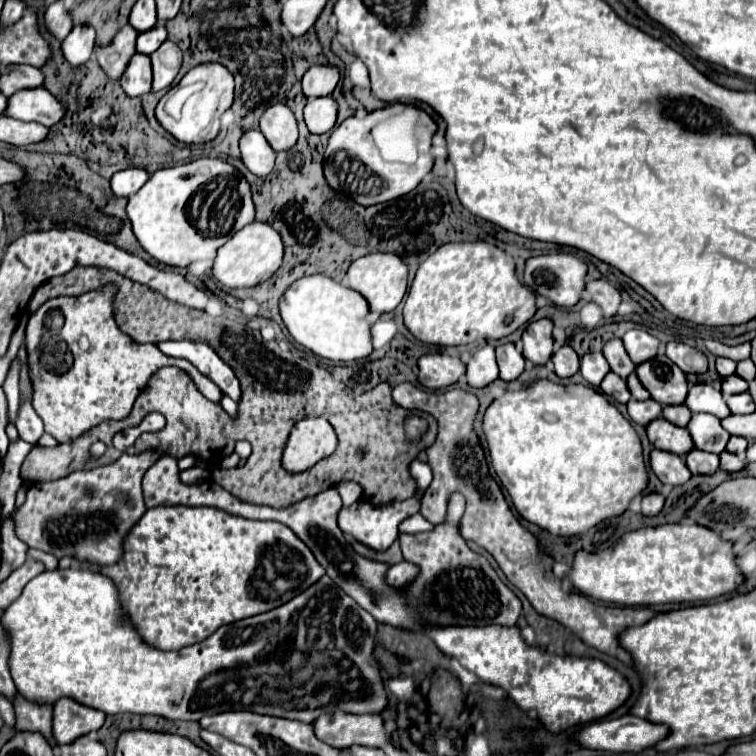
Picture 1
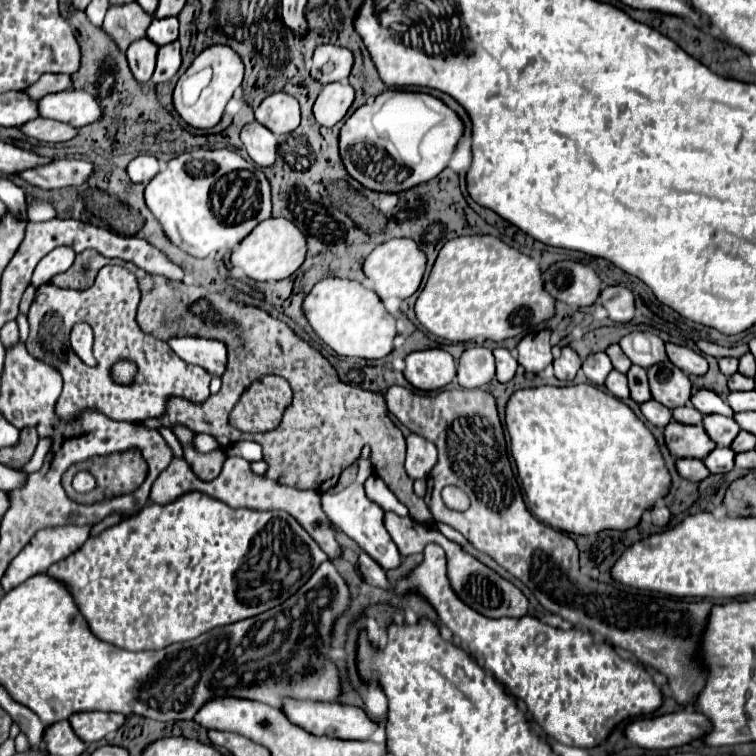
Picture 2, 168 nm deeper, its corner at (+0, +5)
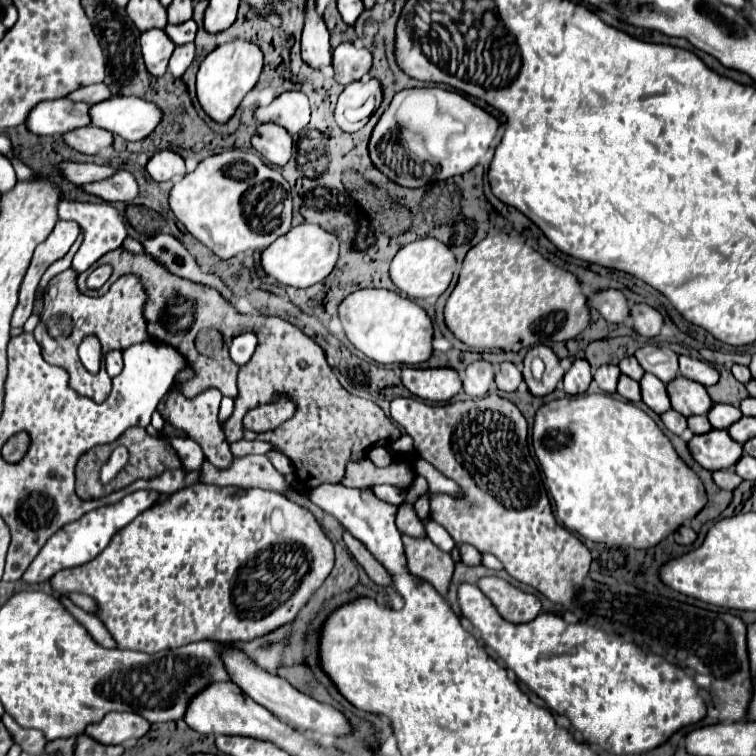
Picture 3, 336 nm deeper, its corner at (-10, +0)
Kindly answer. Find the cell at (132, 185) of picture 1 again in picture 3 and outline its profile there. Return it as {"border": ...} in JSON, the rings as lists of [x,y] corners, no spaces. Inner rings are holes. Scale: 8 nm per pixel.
{"border":[[[158,151],[146,165],[150,177],[154,181],[174,181],[174,179],[180,179],[186,175],[186,165],[184,165],[184,159],[174,153],[174,151]]]}

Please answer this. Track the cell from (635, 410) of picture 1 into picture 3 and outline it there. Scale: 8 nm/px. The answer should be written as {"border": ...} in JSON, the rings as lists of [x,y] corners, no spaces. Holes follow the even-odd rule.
{"border":[[[670,409],[668,413],[664,413],[664,415],[662,415],[662,421],[664,421],[664,425],[666,425],[672,433],[676,433],[676,435],[682,435],[682,433],[686,431],[686,417],[680,415],[680,413],[674,411],[674,409]]]}

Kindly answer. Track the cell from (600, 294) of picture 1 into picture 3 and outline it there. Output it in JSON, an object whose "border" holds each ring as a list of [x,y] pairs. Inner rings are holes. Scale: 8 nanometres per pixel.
{"border":[[[644,303],[632,305],[632,319],[634,319],[634,329],[644,337],[660,335],[660,329],[664,325],[664,317],[656,309]]]}

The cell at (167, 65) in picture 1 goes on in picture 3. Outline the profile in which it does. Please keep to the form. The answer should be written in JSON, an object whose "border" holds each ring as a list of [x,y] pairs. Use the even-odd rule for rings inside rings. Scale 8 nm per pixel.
{"border":[[[186,43],[186,45],[180,45],[174,49],[172,57],[170,57],[170,65],[168,65],[168,71],[174,75],[174,77],[182,77],[184,71],[190,67],[194,59],[194,43]]]}

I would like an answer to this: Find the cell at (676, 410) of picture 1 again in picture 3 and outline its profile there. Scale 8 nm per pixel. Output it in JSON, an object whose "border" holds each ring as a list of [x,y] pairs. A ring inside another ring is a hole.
{"border":[[[696,415],[696,417],[688,417],[688,429],[694,435],[704,435],[704,433],[712,431],[712,425],[710,425],[706,415]]]}

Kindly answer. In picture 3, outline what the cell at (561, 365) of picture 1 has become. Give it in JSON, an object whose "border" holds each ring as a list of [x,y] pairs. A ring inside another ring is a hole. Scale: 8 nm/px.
{"border":[[[578,359],[578,361],[574,361],[572,369],[564,375],[564,391],[568,395],[586,393],[590,381],[592,381],[592,373],[590,373],[588,361],[586,359]]]}

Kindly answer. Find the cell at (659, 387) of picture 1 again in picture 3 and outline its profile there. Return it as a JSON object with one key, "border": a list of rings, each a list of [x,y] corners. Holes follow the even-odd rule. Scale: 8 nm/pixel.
{"border":[[[682,375],[676,377],[672,383],[668,383],[668,395],[672,401],[672,409],[682,413],[684,417],[706,415],[714,405],[700,383],[688,381]]]}

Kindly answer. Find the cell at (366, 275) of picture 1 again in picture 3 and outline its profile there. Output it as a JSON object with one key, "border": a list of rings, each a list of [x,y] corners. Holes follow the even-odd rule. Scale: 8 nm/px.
{"border":[[[426,237],[420,241],[408,243],[406,247],[402,247],[396,253],[392,267],[390,267],[390,277],[392,277],[394,285],[410,299],[428,299],[428,297],[442,295],[450,287],[454,269],[456,269],[456,257],[454,257],[452,249],[438,239]]]}

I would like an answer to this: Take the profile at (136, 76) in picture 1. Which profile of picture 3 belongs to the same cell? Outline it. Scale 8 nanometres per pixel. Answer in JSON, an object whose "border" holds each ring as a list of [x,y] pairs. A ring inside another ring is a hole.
{"border":[[[164,29],[144,31],[140,45],[142,45],[142,57],[144,57],[148,71],[156,77],[164,75],[166,67],[168,67],[168,59],[176,47],[172,43],[172,39],[166,35],[166,31]]]}

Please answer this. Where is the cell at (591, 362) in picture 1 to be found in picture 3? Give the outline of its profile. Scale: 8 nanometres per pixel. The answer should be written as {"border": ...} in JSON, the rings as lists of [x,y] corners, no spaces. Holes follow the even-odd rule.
{"border":[[[602,365],[596,373],[594,373],[594,381],[598,383],[598,387],[608,393],[614,395],[616,393],[616,383],[620,377],[620,369],[616,365]]]}

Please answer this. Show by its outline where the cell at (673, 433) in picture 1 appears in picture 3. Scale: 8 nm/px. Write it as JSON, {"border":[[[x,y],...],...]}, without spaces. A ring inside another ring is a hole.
{"border":[[[712,429],[708,435],[694,435],[688,443],[692,457],[708,471],[730,469],[742,457],[742,445],[736,443],[728,431]]]}

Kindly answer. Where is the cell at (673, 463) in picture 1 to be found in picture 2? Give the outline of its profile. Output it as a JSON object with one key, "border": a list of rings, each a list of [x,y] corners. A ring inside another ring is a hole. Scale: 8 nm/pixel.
{"border":[[[676,458],[674,466],[676,466],[678,474],[690,482],[700,482],[706,476],[710,476],[710,472],[702,464],[702,460],[696,460],[696,458]]]}

